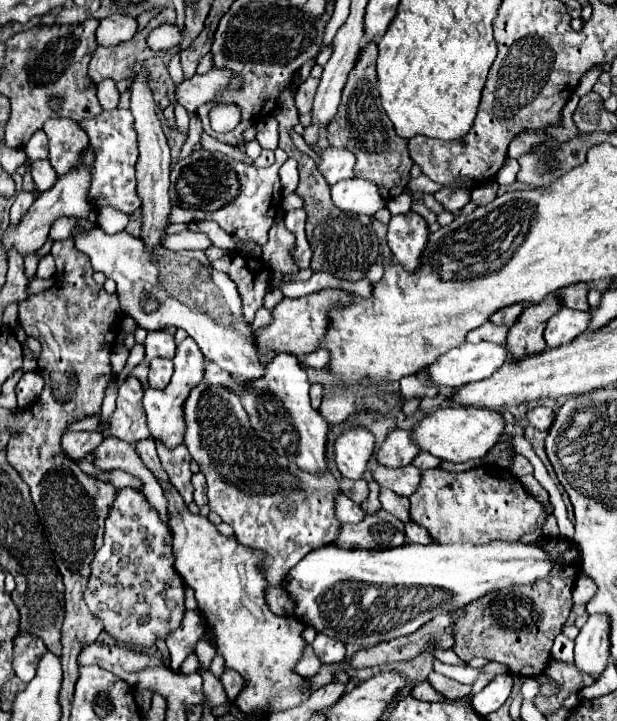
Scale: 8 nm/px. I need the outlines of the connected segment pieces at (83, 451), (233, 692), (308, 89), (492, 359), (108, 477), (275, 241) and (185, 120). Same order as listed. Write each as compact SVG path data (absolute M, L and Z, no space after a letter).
M66 432L62 436L62 448L70 458L82 460L90 452L94 452L102 444L102 440L102 432Z
M224 670L224 674L220 676L220 680L222 680L222 684L224 684L224 690L226 690L228 698L230 698L230 700L236 700L236 696L240 694L240 690L242 690L242 686L244 686L242 676L240 676L236 670Z
M310 76L308 80L304 80L304 82L298 86L296 96L294 96L298 114L308 114L308 112L312 110L312 102L314 102L314 92L316 92L316 88L318 88L318 80L320 80L320 78L312 78L312 76Z
M466 342L460 348L440 356L432 366L426 368L426 372L438 386L460 388L468 382L490 378L506 360L510 360L510 350L506 344Z
M119 469L101 474L100 476L95 476L95 478L112 484L116 490L127 486L140 489L143 486L143 482L138 477L132 476L131 474Z
M278 220L272 228L270 228L270 240L268 244L262 248L262 260L266 266L270 266L272 270L280 270L280 272L296 272L298 268L294 266L294 262L290 260L290 256L286 256L286 252L290 252L290 246L294 246L294 234L290 230L286 230L284 222Z
M175 102L175 120L176 125L180 132L187 135L187 131L189 130L189 117L188 111L183 108L180 104Z

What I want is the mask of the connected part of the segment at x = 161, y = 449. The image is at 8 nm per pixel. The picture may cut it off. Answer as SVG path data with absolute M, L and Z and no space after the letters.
M158 444L158 458L162 462L162 468L166 470L170 482L178 488L180 496L184 498L186 504L192 502L192 484L190 484L190 454L186 446L176 446L176 448L166 448L164 444Z

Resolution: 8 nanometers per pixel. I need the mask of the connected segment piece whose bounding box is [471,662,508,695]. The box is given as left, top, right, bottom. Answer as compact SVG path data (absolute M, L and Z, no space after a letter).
M489 662L486 666L484 666L484 668L482 668L482 672L478 677L478 680L476 680L472 685L471 694L477 694L480 690L482 690L482 688L484 688L484 686L494 679L497 674L504 673L508 673L508 671L502 664L497 662Z

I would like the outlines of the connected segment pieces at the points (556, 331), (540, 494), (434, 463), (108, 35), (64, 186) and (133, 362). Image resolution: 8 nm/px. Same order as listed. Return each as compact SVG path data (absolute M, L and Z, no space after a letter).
M560 308L546 324L544 338L548 348L566 344L580 336L590 324L590 312L574 312L572 308Z
M530 474L530 476L520 476L518 480L522 482L522 486L524 486L532 496L536 496L536 498L544 504L546 512L548 512L548 514L552 514L552 506L548 504L548 502L550 502L550 500L548 500L548 492L538 484L538 480L536 480L532 474Z
M420 452L420 454L414 458L412 464L414 464L416 468L420 468L420 470L428 470L428 468L438 468L438 466L440 466L440 460L434 458L434 456L430 456L430 454L426 454L426 452Z
M108 16L100 20L96 30L96 40L102 46L114 46L130 40L138 30L138 22L132 16Z
M86 146L86 150L82 152L82 164L78 164L78 168L74 168L74 172L68 172L66 176L58 176L58 180L54 182L54 186L46 192L42 192L38 196L38 200L30 206L30 210L26 212L26 216L22 218L20 226L18 228L10 228L4 232L2 236L2 242L6 246L6 250L14 244L16 250L26 256L30 252L36 252L44 246L44 242L48 240L48 232L50 232L50 226L54 224L56 218L62 218L62 216L76 216L76 218L84 218L84 220L94 220L94 208L90 206L88 202L88 188L90 188L90 170L94 168L94 150L90 146Z
M135 343L133 348L129 351L129 357L124 369L117 375L116 387L119 388L132 372L132 370L140 364L145 358L145 349L143 344Z

